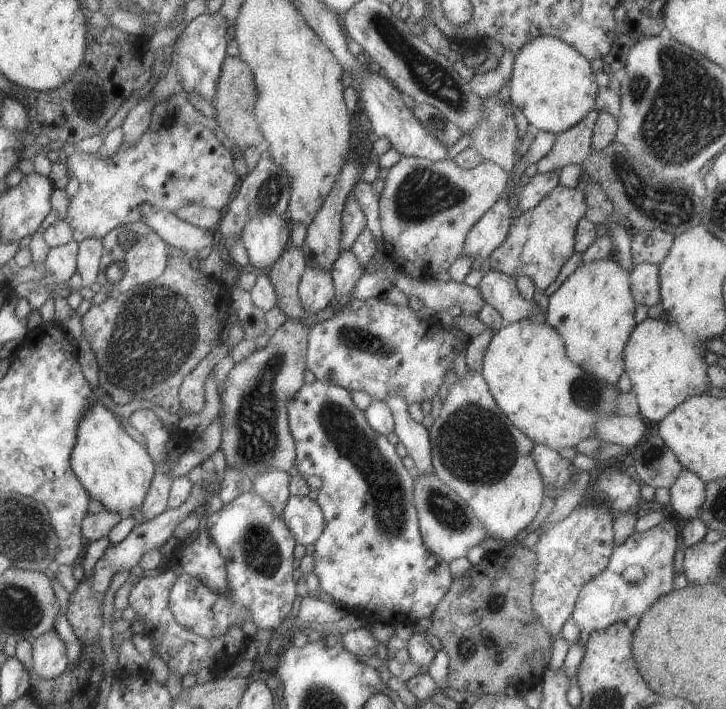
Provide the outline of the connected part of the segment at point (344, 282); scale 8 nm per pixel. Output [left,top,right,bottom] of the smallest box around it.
[329,250,364,312]

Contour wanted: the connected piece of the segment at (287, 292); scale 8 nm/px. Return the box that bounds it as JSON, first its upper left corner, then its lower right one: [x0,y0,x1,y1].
[267,244,311,319]

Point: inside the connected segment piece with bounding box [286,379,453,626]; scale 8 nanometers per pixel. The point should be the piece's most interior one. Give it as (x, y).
(370, 558)

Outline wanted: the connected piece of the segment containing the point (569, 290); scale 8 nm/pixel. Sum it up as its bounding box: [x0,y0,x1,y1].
[543,257,636,385]

